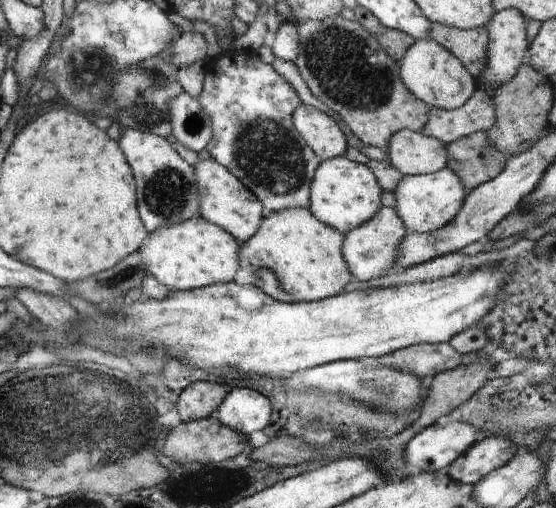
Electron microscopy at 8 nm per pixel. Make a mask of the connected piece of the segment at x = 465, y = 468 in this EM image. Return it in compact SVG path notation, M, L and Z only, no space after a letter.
M486 437L459 455L444 472L458 483L474 485L491 471L504 467L516 455L516 451L518 447L512 437Z

